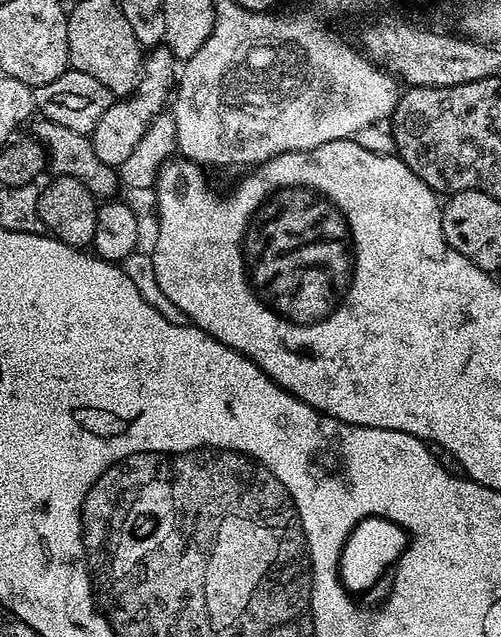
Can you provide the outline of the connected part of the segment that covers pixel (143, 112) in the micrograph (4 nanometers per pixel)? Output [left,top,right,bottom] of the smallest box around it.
[91,45,174,167]

